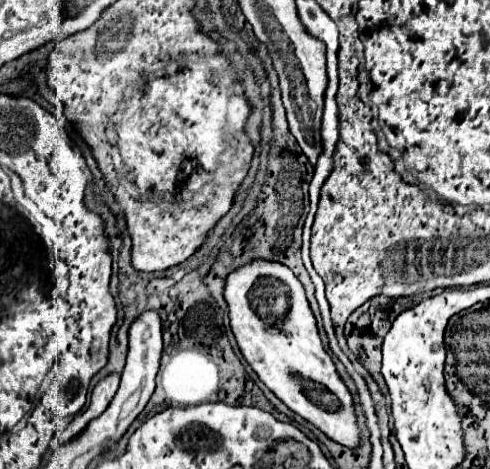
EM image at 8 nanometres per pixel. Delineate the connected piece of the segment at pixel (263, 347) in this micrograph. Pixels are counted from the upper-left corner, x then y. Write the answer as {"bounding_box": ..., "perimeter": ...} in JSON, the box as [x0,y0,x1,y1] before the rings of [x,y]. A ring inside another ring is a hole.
{"bounding_box":[223,262,361,450],"perimeter":[[[249,262],[247,266],[241,266],[239,270],[231,272],[227,276],[227,284],[225,284],[225,292],[223,292],[227,304],[229,304],[229,318],[231,318],[231,330],[237,338],[237,344],[241,348],[241,354],[245,356],[245,360],[249,362],[249,366],[257,372],[257,376],[261,378],[261,382],[295,414],[303,416],[309,424],[313,424],[315,428],[319,428],[327,438],[331,438],[333,442],[347,446],[351,450],[361,446],[361,430],[357,426],[357,416],[355,416],[355,406],[353,406],[353,396],[347,390],[345,382],[341,380],[341,376],[335,370],[335,364],[331,360],[331,356],[325,352],[319,330],[317,330],[317,322],[315,316],[309,308],[309,302],[305,298],[305,290],[301,286],[301,282],[291,274],[291,270],[287,270],[287,266],[279,264],[279,262]],[[307,384],[313,384],[311,388],[325,388],[329,390],[333,396],[339,398],[341,408],[339,410],[327,410],[321,408],[317,404],[311,402],[311,398],[307,396],[311,392],[311,388]]]}

